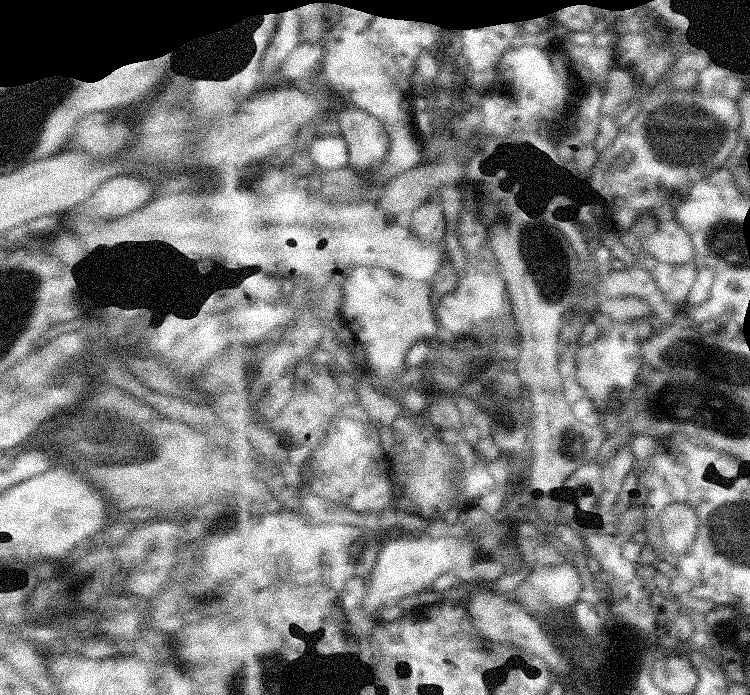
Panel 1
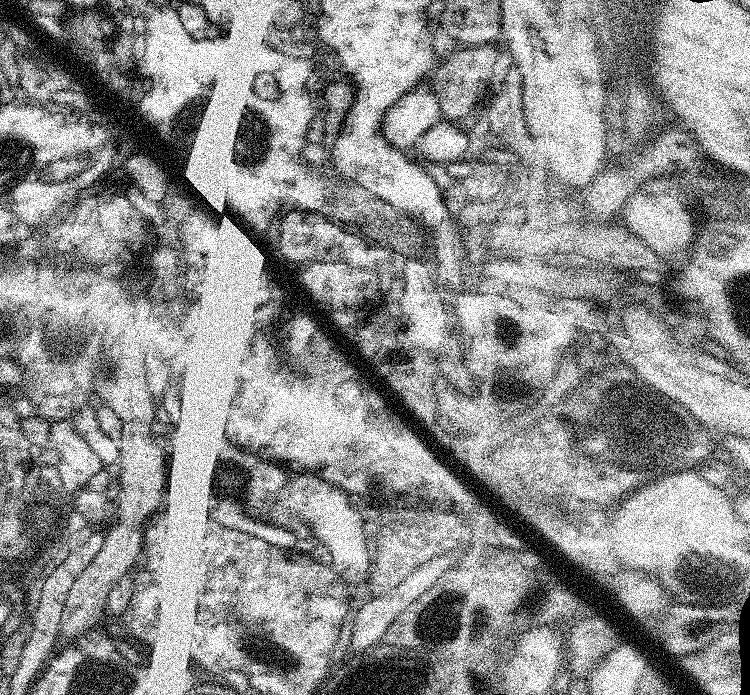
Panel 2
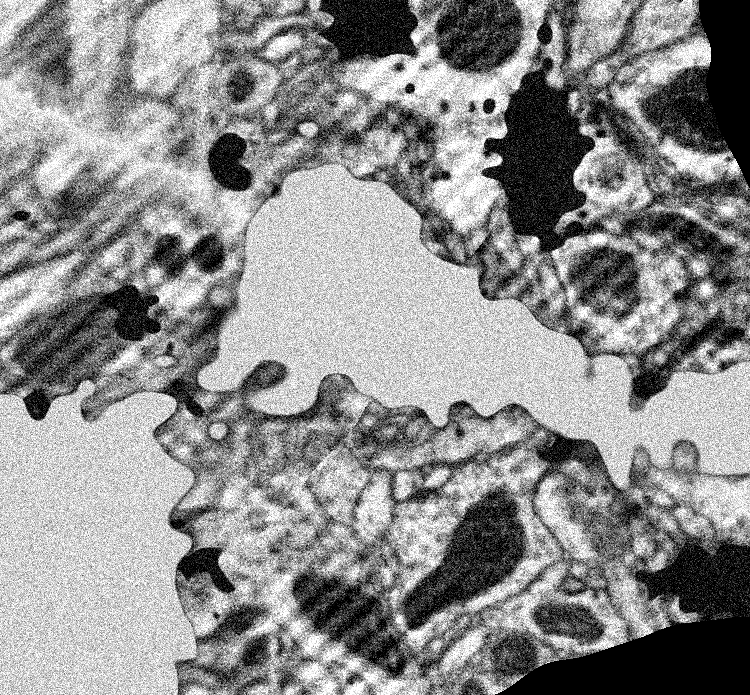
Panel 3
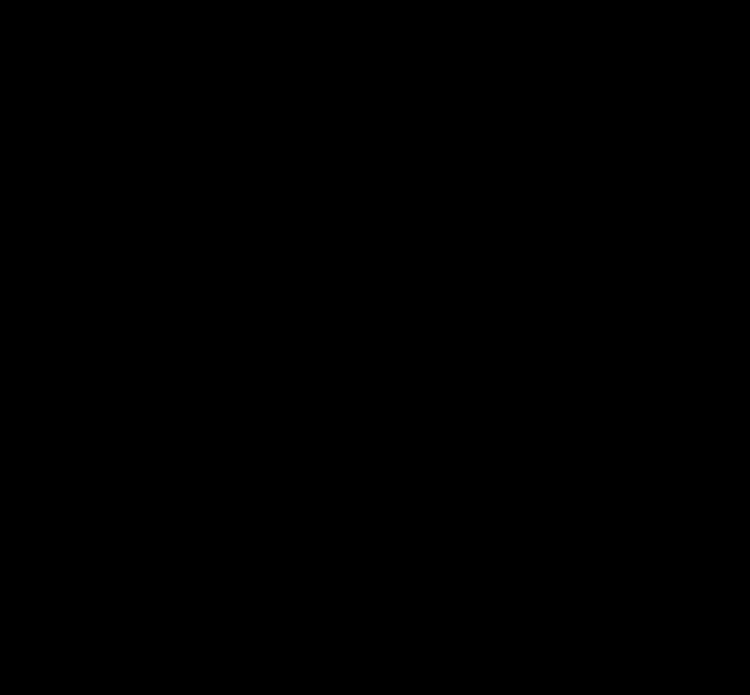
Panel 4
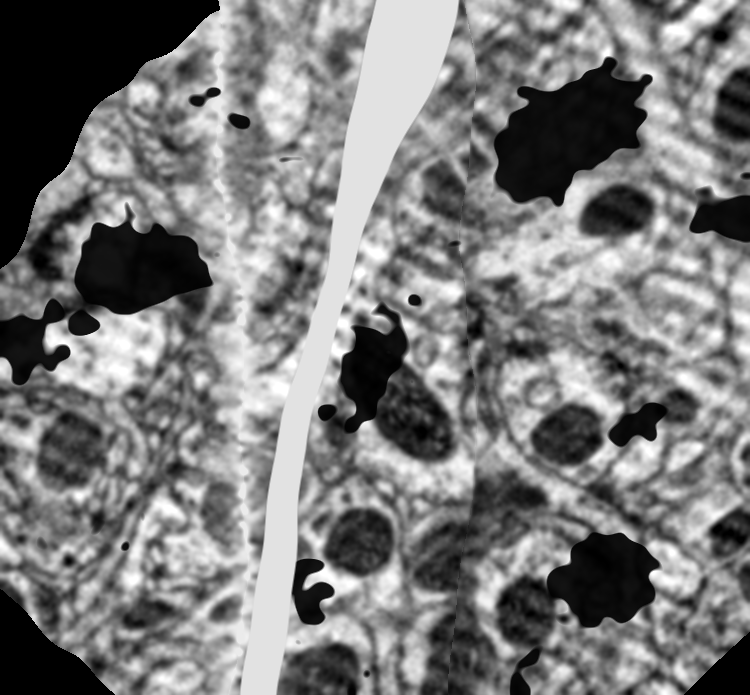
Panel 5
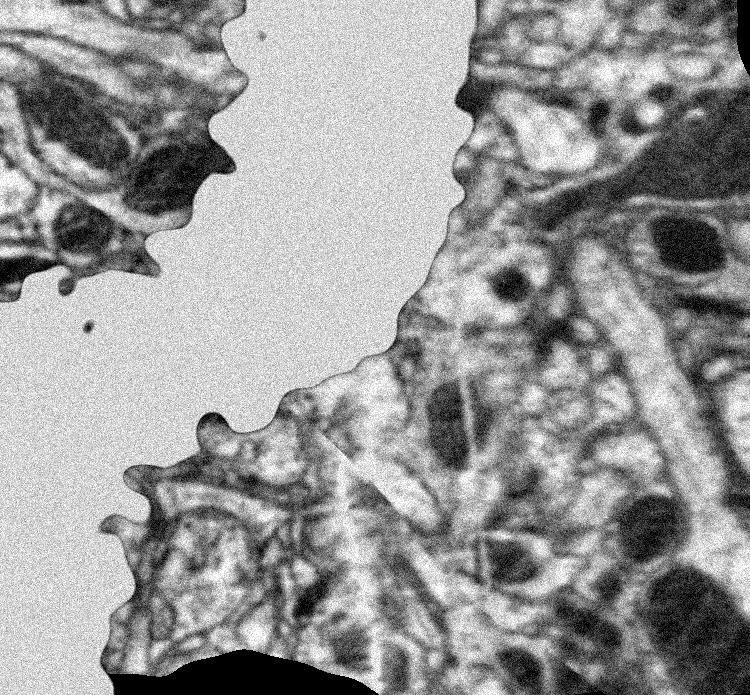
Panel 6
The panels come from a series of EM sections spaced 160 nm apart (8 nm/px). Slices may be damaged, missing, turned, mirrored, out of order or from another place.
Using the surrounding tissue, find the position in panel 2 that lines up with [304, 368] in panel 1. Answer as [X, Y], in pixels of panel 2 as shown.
[420, 354]

